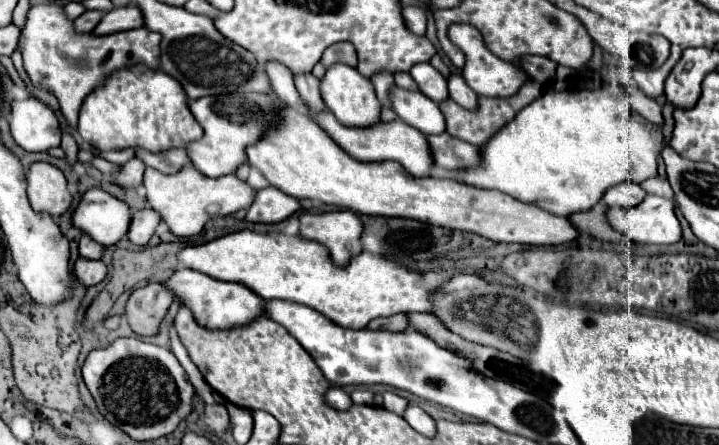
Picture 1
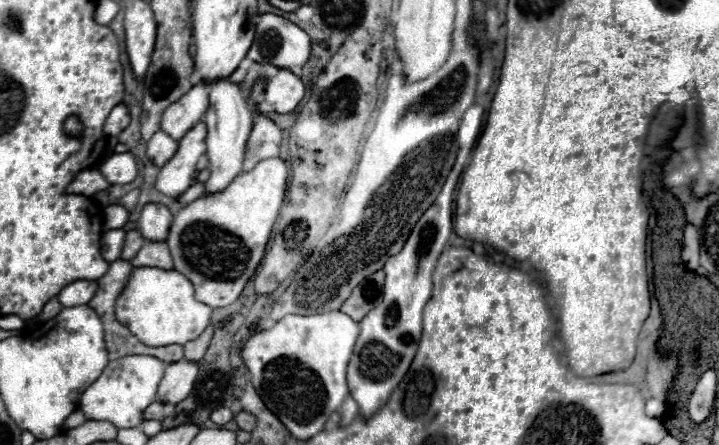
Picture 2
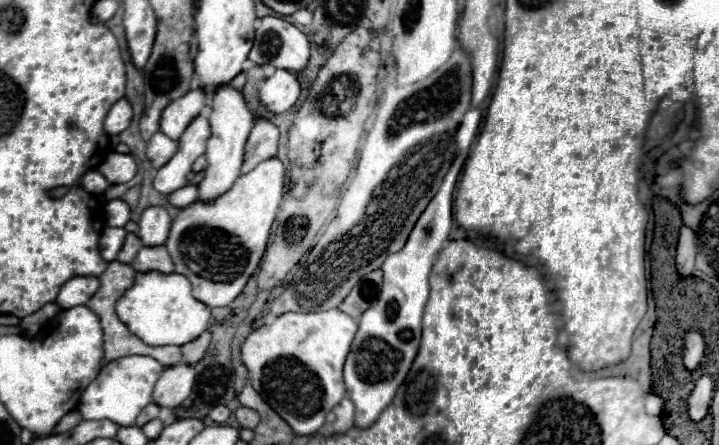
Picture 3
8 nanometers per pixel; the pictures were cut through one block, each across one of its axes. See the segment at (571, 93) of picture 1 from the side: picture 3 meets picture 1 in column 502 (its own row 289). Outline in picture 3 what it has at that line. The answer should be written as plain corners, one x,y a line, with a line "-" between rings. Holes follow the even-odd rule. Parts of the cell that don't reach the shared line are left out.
138,272
134,284
122,294
116,304
118,318
148,346
182,346
196,340
210,324
210,308
192,296
192,284
180,274

